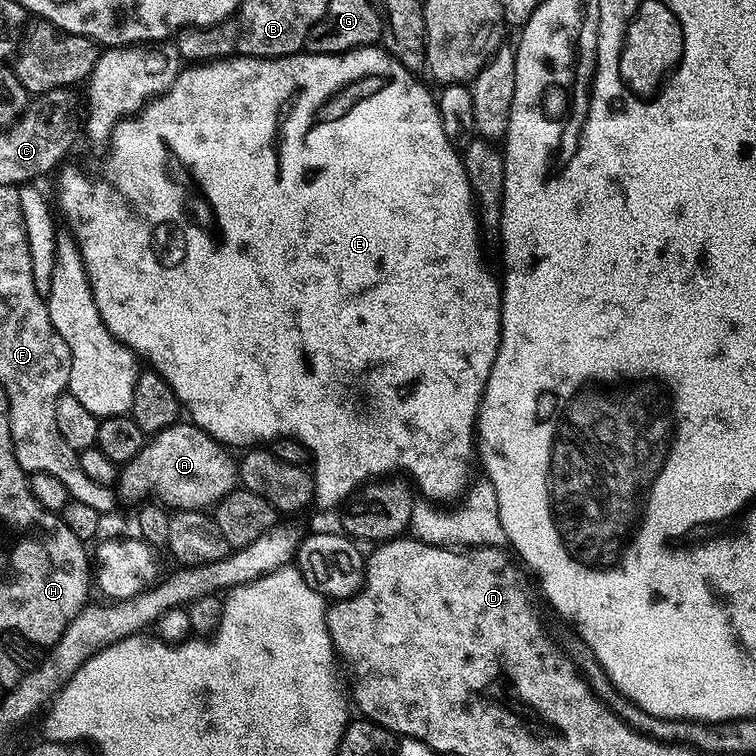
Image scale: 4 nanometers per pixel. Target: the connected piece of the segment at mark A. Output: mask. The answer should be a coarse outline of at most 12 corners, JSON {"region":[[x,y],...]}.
{"region":[[197,424],[155,433],[118,492],[212,510],[238,487],[237,457]]}

